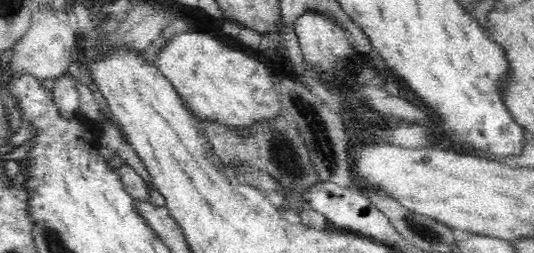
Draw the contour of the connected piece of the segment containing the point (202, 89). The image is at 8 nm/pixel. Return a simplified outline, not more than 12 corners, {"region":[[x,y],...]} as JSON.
{"region":[[210,34],[170,38],[156,65],[204,123],[285,109],[266,65]]}

